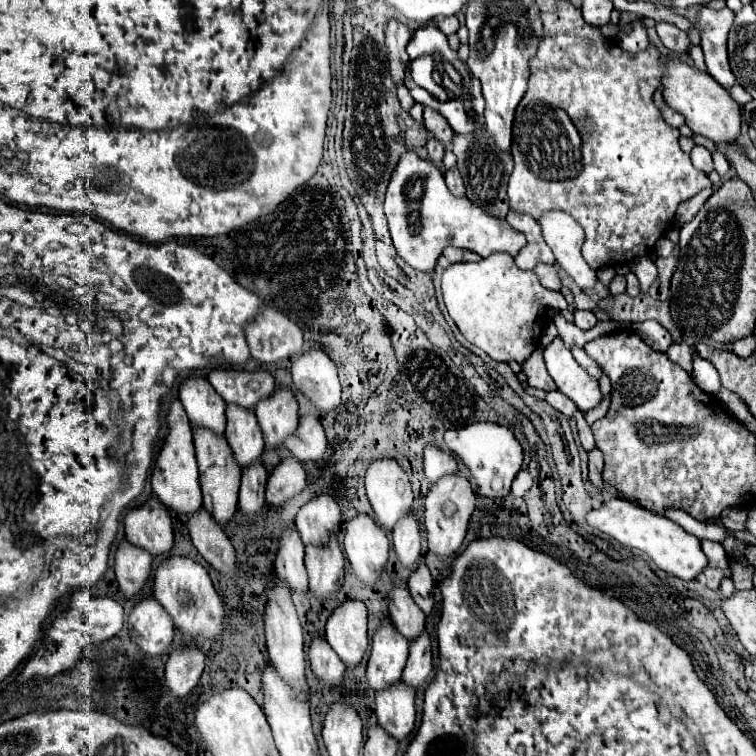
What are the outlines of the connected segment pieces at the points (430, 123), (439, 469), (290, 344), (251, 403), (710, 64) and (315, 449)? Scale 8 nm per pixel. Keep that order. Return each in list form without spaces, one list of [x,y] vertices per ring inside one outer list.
[[[425,109],[425,113],[423,113],[423,117],[425,117],[425,127],[427,127],[427,131],[435,137],[435,139],[439,139],[439,143],[445,147],[445,149],[449,149],[451,147],[451,139],[453,139],[453,131],[451,131],[451,127],[447,125],[447,121],[443,121],[443,115],[439,115],[435,109]]]
[[[427,445],[425,449],[425,477],[433,485],[441,477],[455,475],[457,473],[457,461],[451,453],[445,453],[433,445]]]
[[[263,307],[259,319],[245,327],[251,357],[259,363],[277,363],[303,353],[303,331],[283,313]]]
[[[215,369],[209,373],[207,379],[227,405],[239,405],[249,411],[253,411],[261,399],[267,399],[275,393],[273,377],[263,371],[247,373],[235,369]]]
[[[701,5],[695,23],[699,27],[701,49],[705,53],[709,75],[721,87],[731,89],[735,85],[735,75],[727,61],[727,33],[733,25],[733,11],[727,7],[711,9],[709,5]]]
[[[313,415],[301,417],[295,435],[291,435],[287,439],[285,447],[299,461],[317,461],[317,459],[321,459],[327,451],[327,439],[325,439],[325,431],[323,431],[321,423]]]

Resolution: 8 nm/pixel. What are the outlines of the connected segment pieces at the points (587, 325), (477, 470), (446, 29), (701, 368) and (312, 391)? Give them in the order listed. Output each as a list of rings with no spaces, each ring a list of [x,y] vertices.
[[[575,311],[575,325],[583,331],[593,329],[597,325],[597,317],[593,311]]]
[[[473,423],[463,429],[449,429],[445,431],[445,445],[449,451],[463,461],[467,471],[477,483],[477,493],[481,497],[507,497],[511,481],[519,473],[523,465],[523,449],[515,435],[495,423]]]
[[[449,15],[449,17],[437,17],[435,23],[437,23],[437,27],[441,29],[441,33],[445,33],[445,35],[451,35],[451,33],[455,33],[455,31],[459,29],[459,21],[457,21],[455,15]]]
[[[699,355],[693,359],[693,379],[709,395],[717,395],[719,389],[721,389],[721,381],[719,381],[717,369],[709,361],[699,357]]]
[[[313,349],[297,357],[291,367],[295,387],[323,413],[335,411],[341,403],[341,385],[335,363],[321,351]]]

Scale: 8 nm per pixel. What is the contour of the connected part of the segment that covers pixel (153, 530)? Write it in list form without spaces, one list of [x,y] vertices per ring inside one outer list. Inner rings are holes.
[[[157,497],[149,499],[125,515],[125,535],[131,545],[145,549],[153,557],[167,555],[173,547],[169,511]]]

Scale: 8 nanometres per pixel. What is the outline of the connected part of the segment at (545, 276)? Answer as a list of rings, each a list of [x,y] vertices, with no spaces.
[[[539,263],[539,265],[535,265],[533,273],[539,277],[539,281],[541,281],[541,285],[543,285],[543,287],[553,289],[553,291],[559,291],[559,289],[561,289],[561,283],[559,283],[557,271],[555,271],[551,265]]]

